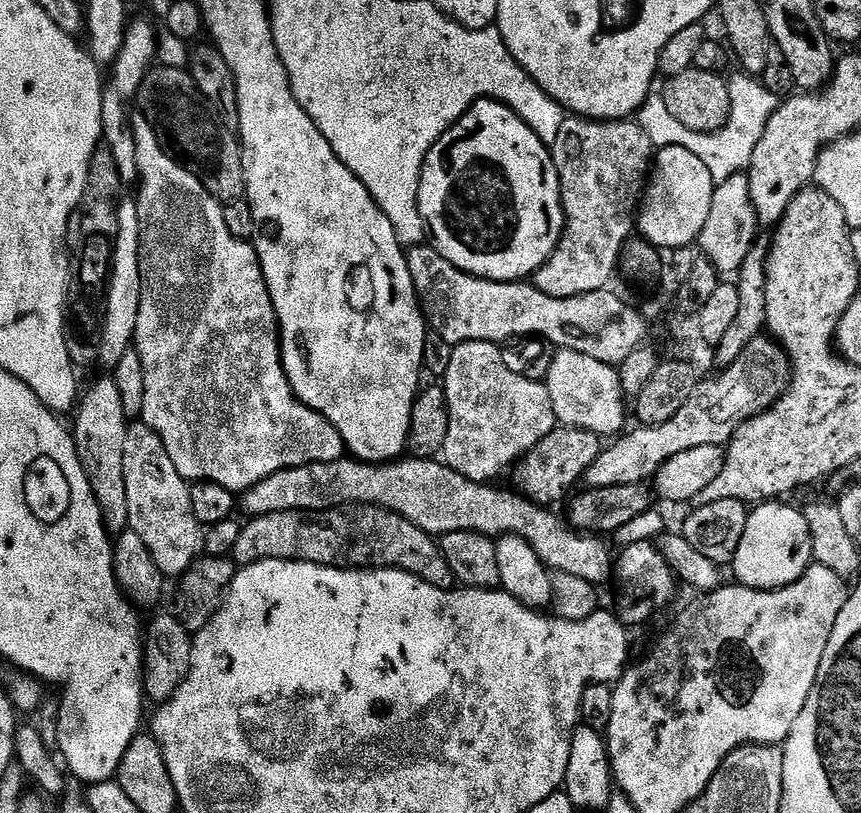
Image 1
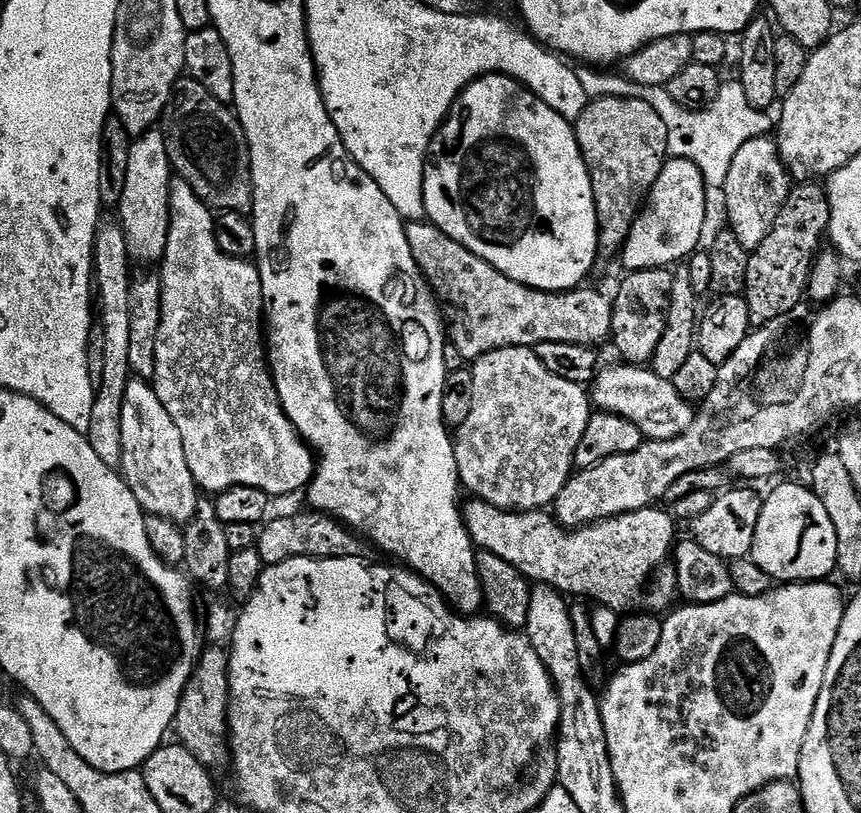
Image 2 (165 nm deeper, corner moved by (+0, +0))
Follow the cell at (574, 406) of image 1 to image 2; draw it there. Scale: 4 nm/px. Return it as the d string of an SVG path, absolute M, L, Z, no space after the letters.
M619 365L603 367L590 386L590 399L599 411L618 414L634 422L647 440L673 440L690 428L695 407L678 394L671 381L658 378L656 372L641 365Z

